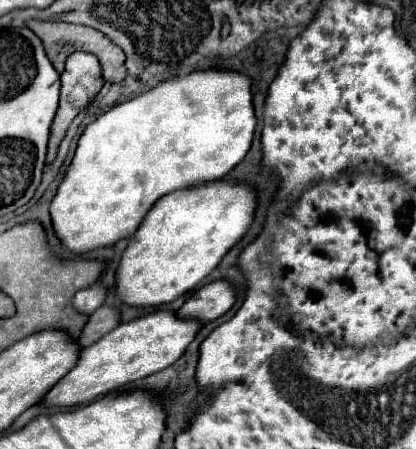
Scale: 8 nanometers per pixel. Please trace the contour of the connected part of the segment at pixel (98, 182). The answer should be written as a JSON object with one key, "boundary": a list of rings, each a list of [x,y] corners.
{"boundary":[[[224,68],[194,70],[184,76],[162,80],[152,90],[116,104],[98,120],[88,124],[78,140],[76,156],[68,166],[66,178],[52,200],[54,230],[62,244],[74,254],[108,246],[120,238],[132,236],[152,204],[164,194],[224,178],[244,160],[256,130],[250,86],[250,76],[242,72]]]}

